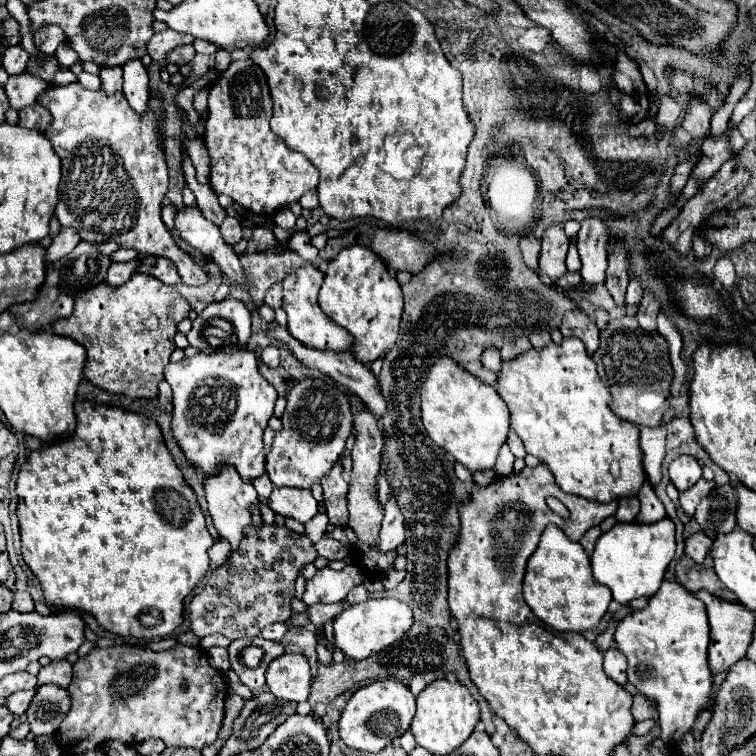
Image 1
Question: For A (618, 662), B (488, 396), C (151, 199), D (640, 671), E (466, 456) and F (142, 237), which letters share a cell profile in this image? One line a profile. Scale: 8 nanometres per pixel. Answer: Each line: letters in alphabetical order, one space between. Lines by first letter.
A
B E
C F
D

